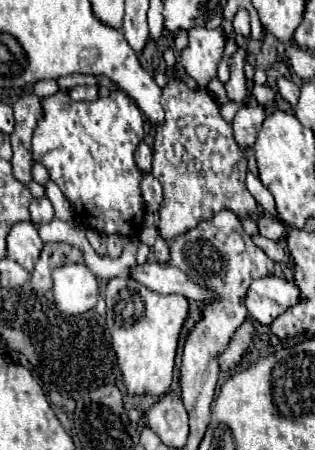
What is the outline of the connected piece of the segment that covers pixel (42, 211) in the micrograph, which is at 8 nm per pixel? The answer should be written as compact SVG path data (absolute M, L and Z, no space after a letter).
M38 197L38 199L32 199L30 203L30 213L32 213L32 223L38 225L38 223L46 223L54 217L54 209L52 209L52 203L48 201L48 197Z

